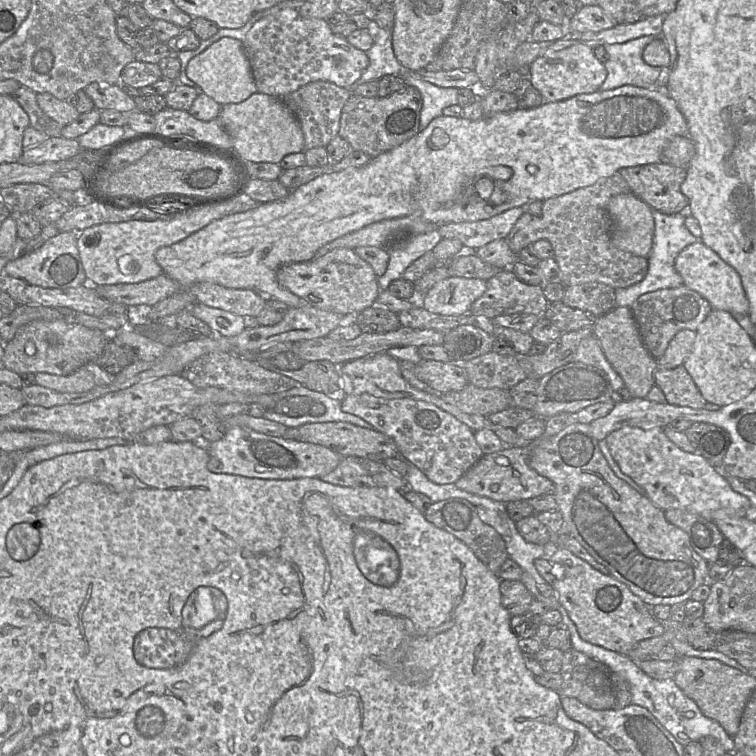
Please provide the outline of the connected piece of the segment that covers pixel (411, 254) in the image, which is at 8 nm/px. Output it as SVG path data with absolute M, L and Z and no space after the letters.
M438 230L414 236L401 236L389 245L390 259L386 272L378 277L380 291L387 290L389 285L402 278L404 271L415 260L430 252L442 240Z

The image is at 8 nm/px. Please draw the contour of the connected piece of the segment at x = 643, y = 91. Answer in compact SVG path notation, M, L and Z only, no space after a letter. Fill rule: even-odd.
M623 85L610 90L598 90L593 93L578 94L566 100L546 102L535 108L499 112L493 115L486 115L482 119L474 121L464 119L462 117L445 115L438 116L418 134L406 140L399 146L373 157L364 166L349 167L341 171L323 174L292 190L288 196L282 200L262 203L251 210L231 214L221 219L214 220L202 229L189 235L187 238L170 246L159 248L155 253L155 260L162 268L163 273L169 276L179 285L180 290L178 290L172 296L150 307L150 321L158 319L175 319L175 316L181 311L191 309L195 303L194 296L189 288L199 282L212 282L233 289L254 290L263 294L267 298L274 298L284 302L290 308L304 306L307 304L305 300L280 286L277 280L278 269L283 265L294 262L311 261L319 248L343 235L357 231L367 225L381 220L405 217L409 215L420 215L425 220L436 225L459 222L475 222L488 219L511 208L522 207L532 201L544 201L572 192L579 188L593 185L601 178L614 175L621 168L659 163L662 151L668 142L676 136L688 136L686 119L679 110L676 102L664 91L664 89L648 89L633 85ZM500 165L512 168L513 176L509 180L494 180L490 177L475 178L479 170Z

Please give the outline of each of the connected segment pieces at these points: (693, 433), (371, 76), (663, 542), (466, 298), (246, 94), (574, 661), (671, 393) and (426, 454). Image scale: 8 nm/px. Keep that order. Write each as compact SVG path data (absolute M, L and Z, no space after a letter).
M693 422L685 433L696 448L696 453L721 470L724 456L730 445L729 433L719 426L706 422Z
M374 29L374 44L367 52L369 66L354 84L380 80L385 75L403 75L404 67L397 60L392 45L392 30Z
M573 419L556 435L534 441L524 439L512 428L495 424L494 433L506 447L528 447L529 466L554 484L556 510L563 519L562 533L574 537L598 563L609 570L613 578L624 583L646 605L672 606L685 603L700 585L708 583L710 564L693 549L687 533L669 523L664 510L613 472L600 450L598 440L592 434L590 425Z
M450 276L422 295L420 305L429 312L442 315L466 314L486 289L486 280Z
M223 37L192 58L187 65L186 75L220 105L243 102L257 92L244 44L235 38Z
M573 648L563 652L560 696L573 697L595 710L614 708L610 671L601 662Z
M683 364L671 369L657 367L654 381L669 404L702 409L707 403Z
M364 393L344 396L341 409L362 418L375 430L392 438L399 453L436 484L456 483L484 455L473 430L428 402L409 398L384 399Z

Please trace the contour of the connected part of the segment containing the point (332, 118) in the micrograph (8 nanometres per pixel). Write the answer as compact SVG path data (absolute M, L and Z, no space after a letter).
M318 80L282 97L284 103L300 122L305 139L305 150L326 147L334 137L339 135L342 109L351 94L350 90L339 87L334 83Z

